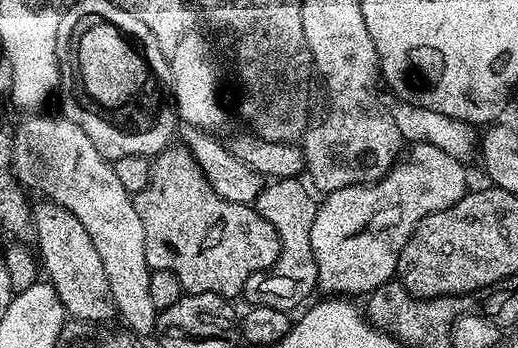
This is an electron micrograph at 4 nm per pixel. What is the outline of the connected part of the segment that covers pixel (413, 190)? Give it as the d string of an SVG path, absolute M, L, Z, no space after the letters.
M415 143L405 149L404 159L395 163L381 180L325 193L318 206L316 222L312 222L312 254L316 258L318 288L334 298L359 298L395 279L398 259L414 227L428 214L444 210L466 195L466 168L463 161L444 154L444 150L436 150L436 146Z

